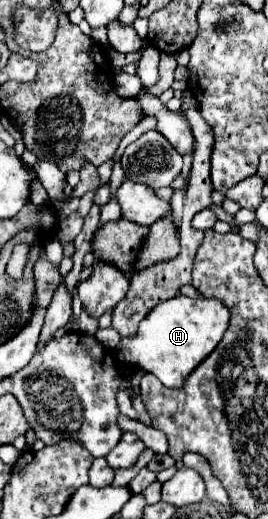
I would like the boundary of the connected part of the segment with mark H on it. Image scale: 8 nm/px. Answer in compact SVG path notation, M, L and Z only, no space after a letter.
M174 297L156 305L140 323L136 337L122 339L116 347L120 361L128 361L156 375L166 387L180 389L188 375L216 349L230 321L230 311L218 299Z

